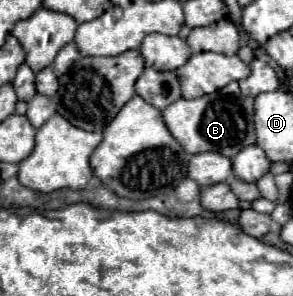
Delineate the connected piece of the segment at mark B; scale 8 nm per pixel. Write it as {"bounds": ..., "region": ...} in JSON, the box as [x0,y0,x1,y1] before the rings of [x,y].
{"bounds":[164,82,254,156],"region":[[[230,82],[222,90],[200,96],[194,100],[176,100],[172,102],[164,112],[164,124],[170,130],[170,134],[178,140],[178,144],[190,152],[220,152],[222,156],[236,156],[242,148],[254,144],[254,124],[252,124],[252,102],[254,98],[242,98],[238,82]]]}

